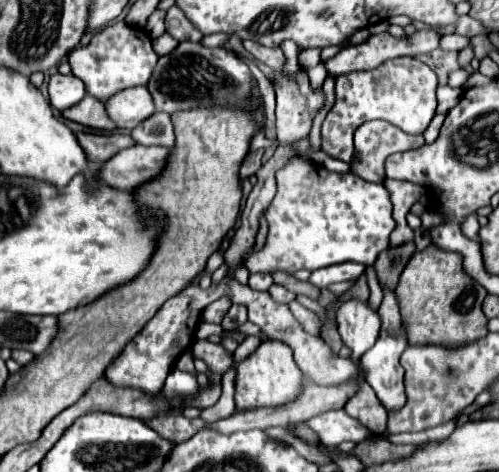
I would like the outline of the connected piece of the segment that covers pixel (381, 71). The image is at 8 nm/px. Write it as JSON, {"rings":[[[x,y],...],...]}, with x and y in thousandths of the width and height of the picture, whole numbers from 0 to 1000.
{"rings":[[[802,119],[802,123],[774,127],[766,140],[749,144],[749,148],[701,153],[701,157],[677,161],[673,216],[645,258],[645,318],[665,335],[705,347],[713,335],[713,314],[709,314],[709,297],[705,297],[709,275],[737,254],[774,254],[814,284],[846,284],[874,242],[874,178],[878,178],[874,153],[862,140],[854,140],[846,127],[826,123],[826,119]]]}

